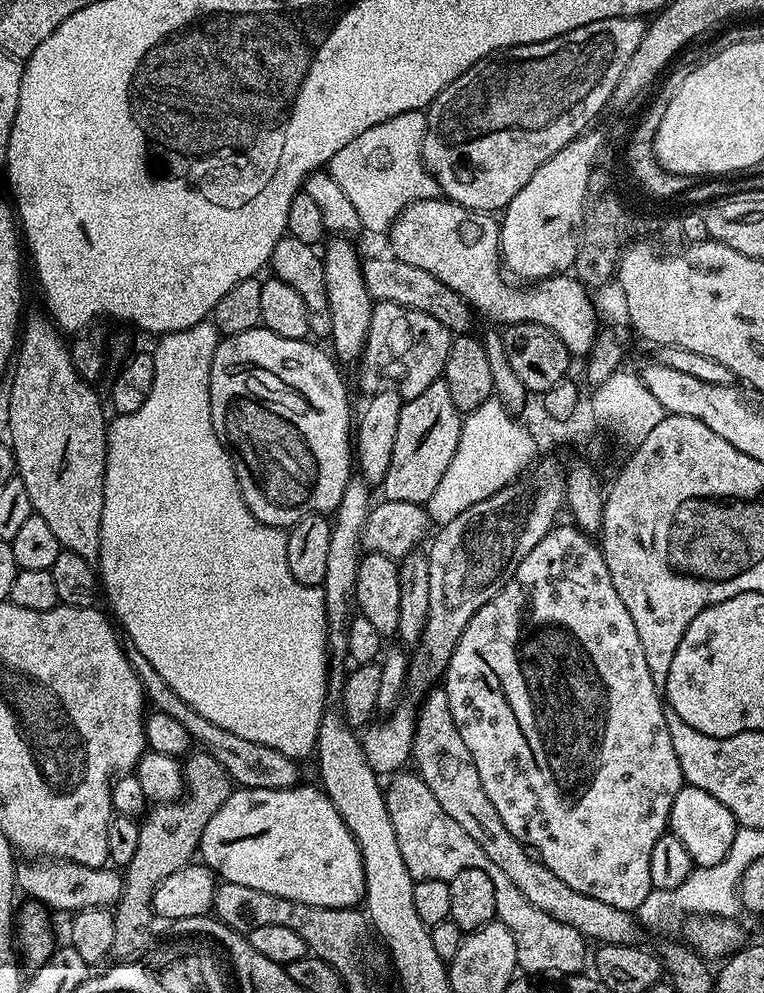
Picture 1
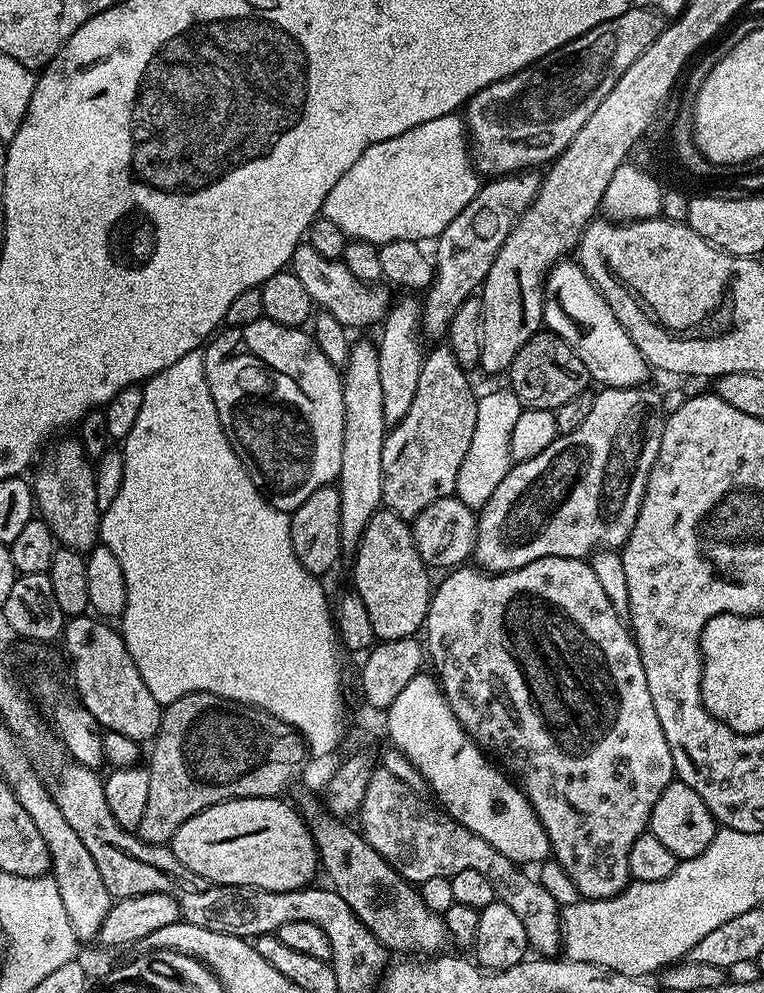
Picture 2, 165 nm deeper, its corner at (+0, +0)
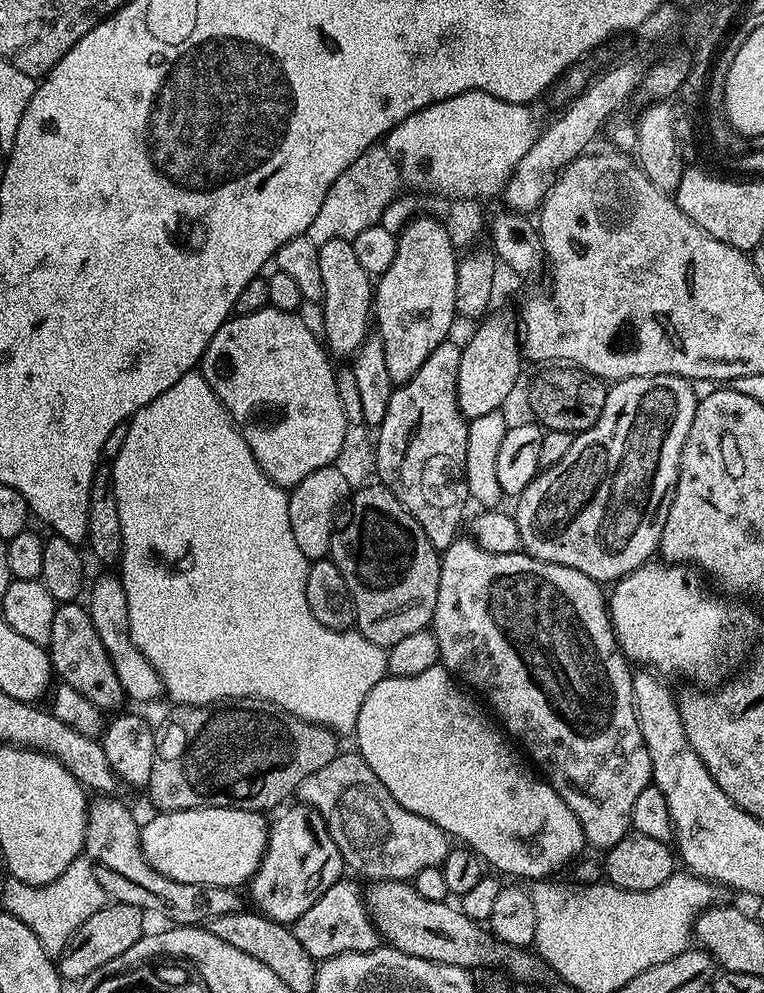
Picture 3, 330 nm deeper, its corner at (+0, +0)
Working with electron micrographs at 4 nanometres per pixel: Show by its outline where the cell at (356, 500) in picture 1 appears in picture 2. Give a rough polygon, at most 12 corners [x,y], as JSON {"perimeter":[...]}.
{"perimeter":[[357,339],[342,370],[340,550],[381,511],[378,347]]}

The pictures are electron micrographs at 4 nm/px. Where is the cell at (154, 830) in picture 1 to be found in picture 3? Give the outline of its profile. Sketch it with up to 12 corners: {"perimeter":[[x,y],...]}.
{"perimeter":[[266,700],[169,707],[153,809],[279,809],[338,736]]}

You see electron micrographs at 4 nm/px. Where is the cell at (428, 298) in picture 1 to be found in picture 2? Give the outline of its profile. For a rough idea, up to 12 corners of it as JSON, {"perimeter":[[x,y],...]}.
{"perimeter":[[307,242],[290,270],[343,328],[379,325],[394,296]]}

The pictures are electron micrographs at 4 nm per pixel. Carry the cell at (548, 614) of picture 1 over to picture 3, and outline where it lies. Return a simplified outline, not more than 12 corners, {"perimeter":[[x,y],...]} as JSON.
{"perimeter":[[457,538],[440,664],[613,848],[652,783],[606,592]]}

